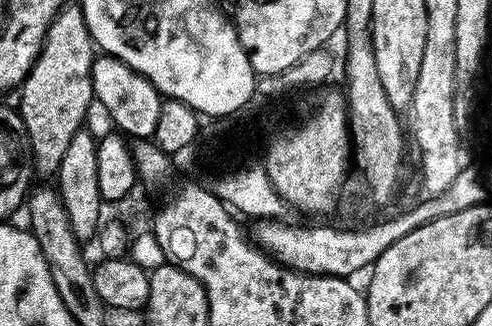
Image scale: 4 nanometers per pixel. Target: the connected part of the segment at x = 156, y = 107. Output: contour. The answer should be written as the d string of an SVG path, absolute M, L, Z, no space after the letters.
M97 54L91 66L91 82L93 83L93 99L118 124L126 137L156 137L157 124L163 120L163 97L146 76L139 74L131 66L127 66L119 58L108 54Z

